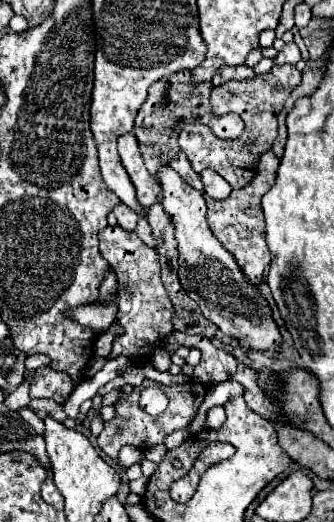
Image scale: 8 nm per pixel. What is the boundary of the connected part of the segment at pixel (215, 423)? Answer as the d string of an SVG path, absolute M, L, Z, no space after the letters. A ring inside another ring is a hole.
M215 406L207 412L207 420L205 420L203 430L219 430L223 426L223 420L225 420L225 408Z

